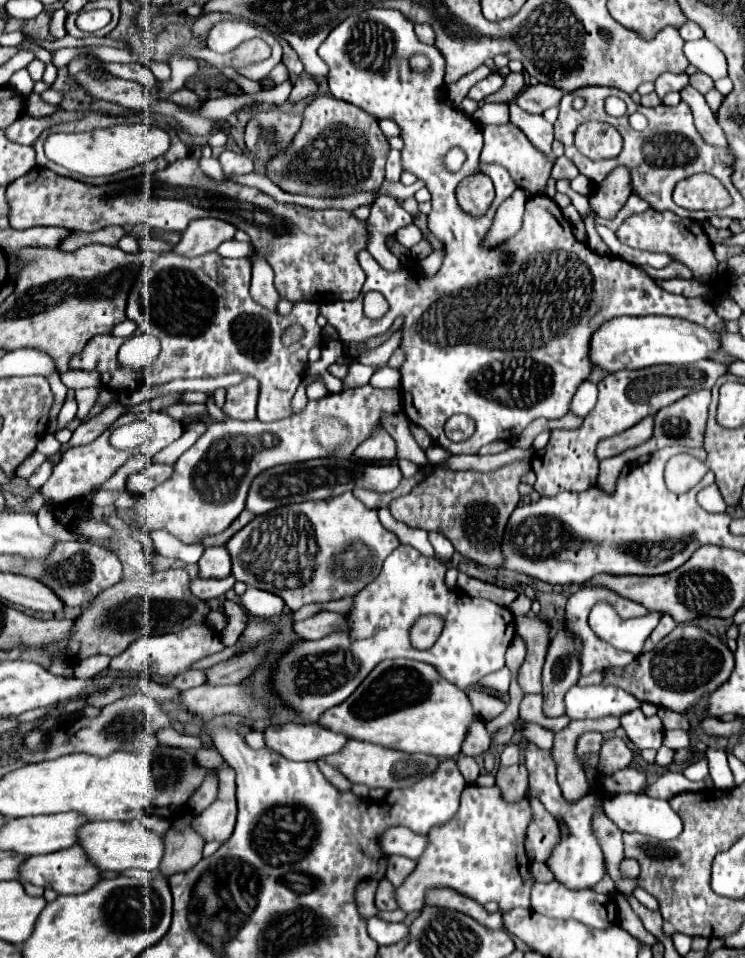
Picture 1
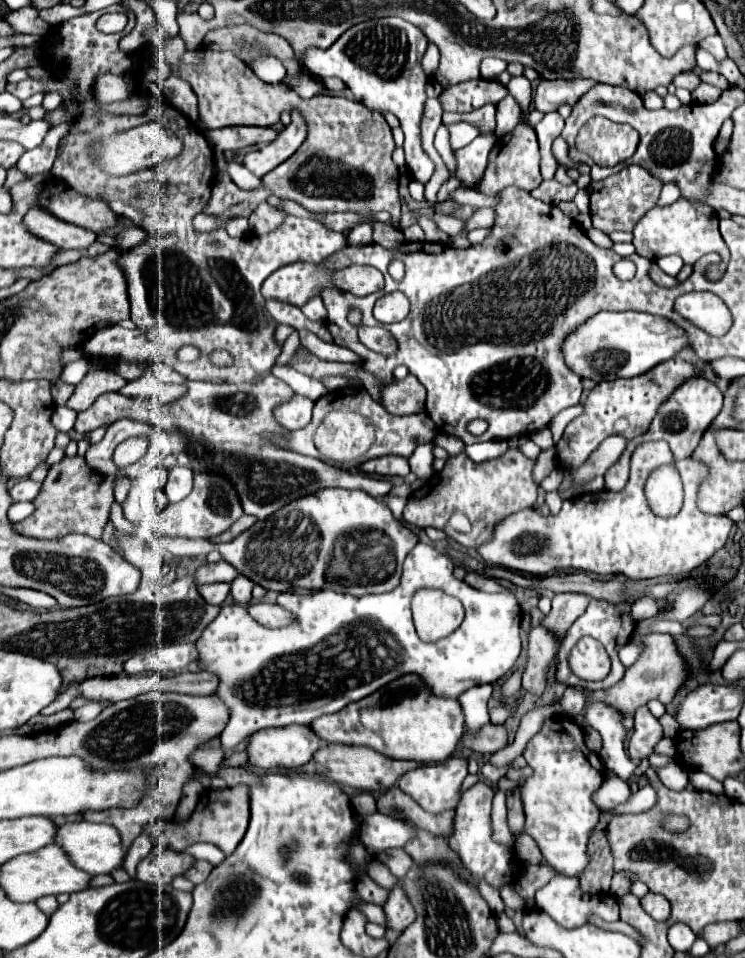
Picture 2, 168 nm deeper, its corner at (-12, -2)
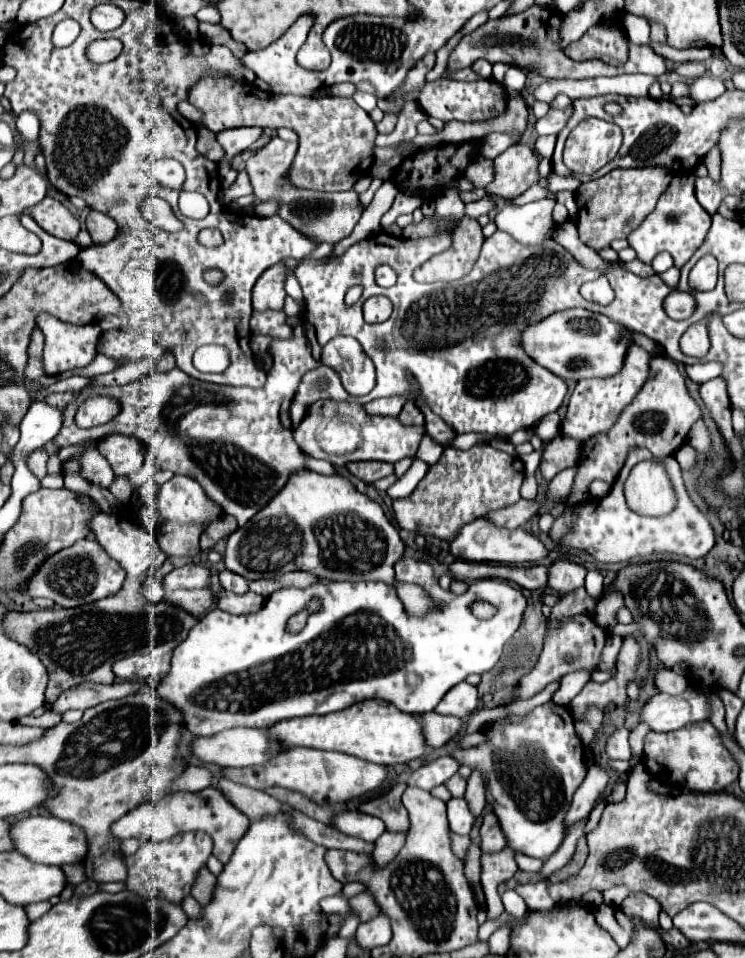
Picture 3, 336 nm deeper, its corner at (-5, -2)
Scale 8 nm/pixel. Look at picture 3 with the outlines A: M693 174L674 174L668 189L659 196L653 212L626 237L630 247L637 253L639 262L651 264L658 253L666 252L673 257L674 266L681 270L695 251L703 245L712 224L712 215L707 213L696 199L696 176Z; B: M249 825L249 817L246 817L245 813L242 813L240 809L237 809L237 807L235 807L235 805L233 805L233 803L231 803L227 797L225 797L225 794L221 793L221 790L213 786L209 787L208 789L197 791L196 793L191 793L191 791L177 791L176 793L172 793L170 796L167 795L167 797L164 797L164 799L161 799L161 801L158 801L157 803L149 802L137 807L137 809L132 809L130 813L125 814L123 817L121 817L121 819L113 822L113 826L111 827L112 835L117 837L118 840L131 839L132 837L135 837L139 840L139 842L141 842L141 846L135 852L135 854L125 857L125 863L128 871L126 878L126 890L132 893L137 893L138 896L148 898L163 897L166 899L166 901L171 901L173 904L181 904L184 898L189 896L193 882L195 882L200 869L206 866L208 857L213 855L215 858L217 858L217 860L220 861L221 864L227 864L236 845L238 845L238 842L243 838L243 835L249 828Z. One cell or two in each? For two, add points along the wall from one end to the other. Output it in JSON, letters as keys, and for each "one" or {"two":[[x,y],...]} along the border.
{"A":"one","B":{"two":[[141,842],[143,840],[166,840],[180,832],[201,831],[211,839],[212,854]]}}

